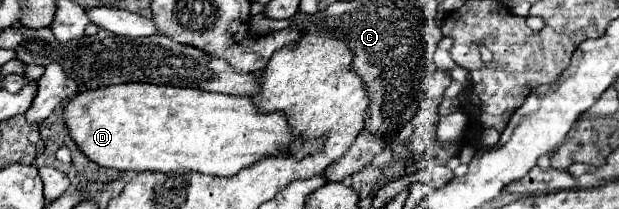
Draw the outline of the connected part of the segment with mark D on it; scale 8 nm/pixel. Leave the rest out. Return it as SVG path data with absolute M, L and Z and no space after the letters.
M139 82L75 94L63 106L63 122L91 162L123 172L193 170L233 176L261 156L283 154L291 138L285 114L259 114L247 96Z

